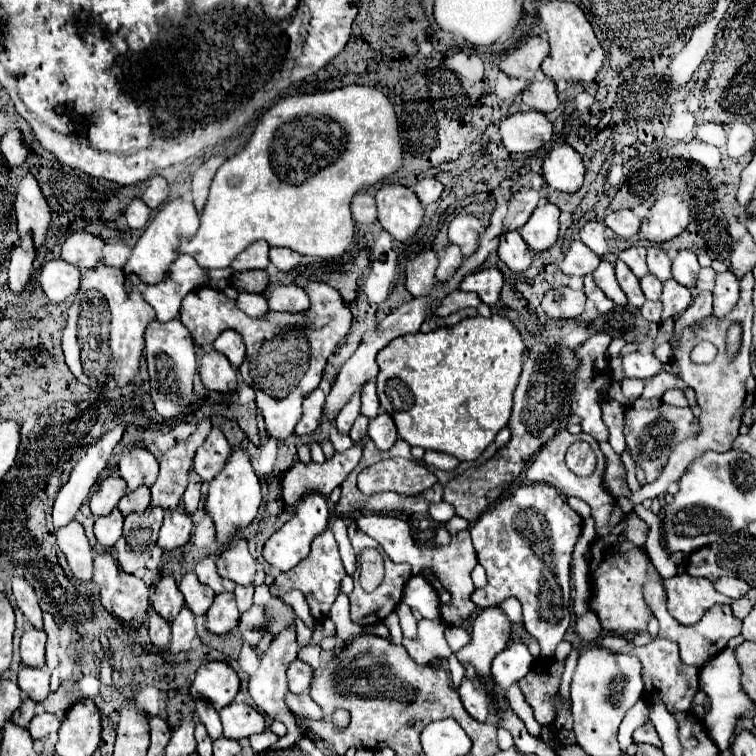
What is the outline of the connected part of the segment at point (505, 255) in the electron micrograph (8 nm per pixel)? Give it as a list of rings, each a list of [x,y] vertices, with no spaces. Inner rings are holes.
[[[518,230],[500,236],[498,256],[512,272],[524,272],[532,262],[532,250],[528,248],[528,244],[524,244]]]

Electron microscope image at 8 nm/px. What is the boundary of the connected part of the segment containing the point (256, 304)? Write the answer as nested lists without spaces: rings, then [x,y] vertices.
[[[240,292],[236,298],[236,306],[254,318],[260,318],[260,316],[264,316],[264,312],[268,312],[268,304],[266,304],[266,298],[262,294]]]

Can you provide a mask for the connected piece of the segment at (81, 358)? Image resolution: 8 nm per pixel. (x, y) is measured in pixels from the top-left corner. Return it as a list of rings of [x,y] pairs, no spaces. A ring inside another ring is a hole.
[[[100,260],[96,268],[90,268],[82,274],[80,280],[80,290],[74,296],[74,302],[68,308],[66,316],[66,328],[62,332],[62,350],[66,356],[66,364],[72,370],[72,374],[86,386],[96,388],[96,386],[106,386],[106,388],[118,388],[126,386],[134,374],[138,372],[138,362],[144,350],[144,330],[150,320],[154,320],[154,312],[148,302],[140,296],[136,290],[140,278],[134,274],[126,274],[122,268],[108,266]],[[126,280],[132,284],[132,290],[126,290]]]

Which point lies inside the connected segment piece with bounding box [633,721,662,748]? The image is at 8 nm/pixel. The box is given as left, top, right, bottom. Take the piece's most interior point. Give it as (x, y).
(645, 734)

